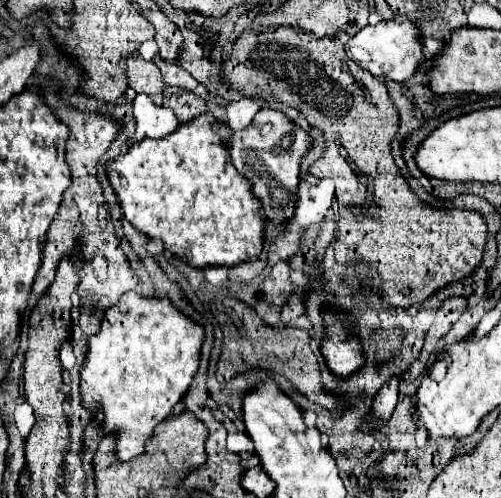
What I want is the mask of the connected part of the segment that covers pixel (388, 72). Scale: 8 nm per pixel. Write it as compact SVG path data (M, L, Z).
M393 16L391 20L361 28L345 44L345 52L349 58L353 58L361 68L369 70L373 76L379 76L379 78L387 76L395 82L405 82L421 66L421 58L423 58L421 38L423 38L423 32L419 30L419 26L413 20L409 20L407 16Z

